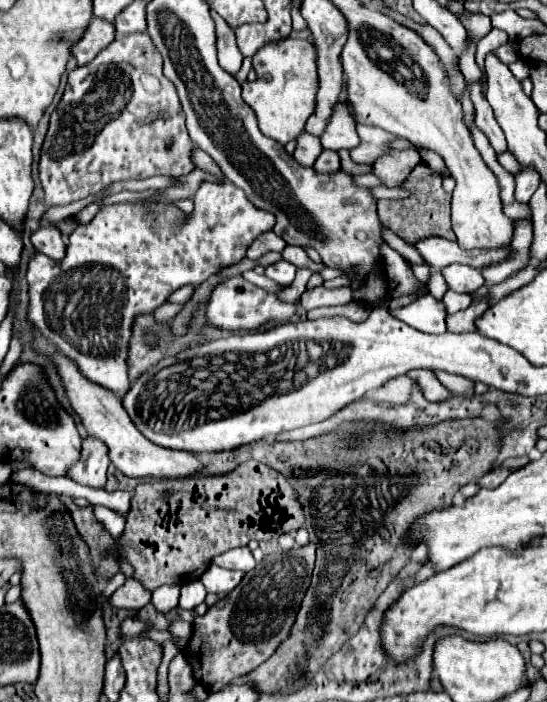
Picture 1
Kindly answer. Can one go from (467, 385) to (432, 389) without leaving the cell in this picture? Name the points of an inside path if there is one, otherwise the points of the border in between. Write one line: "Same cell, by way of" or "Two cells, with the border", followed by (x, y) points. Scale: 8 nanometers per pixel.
Two cells, with the border (436, 373), (438, 380), (453, 395)

